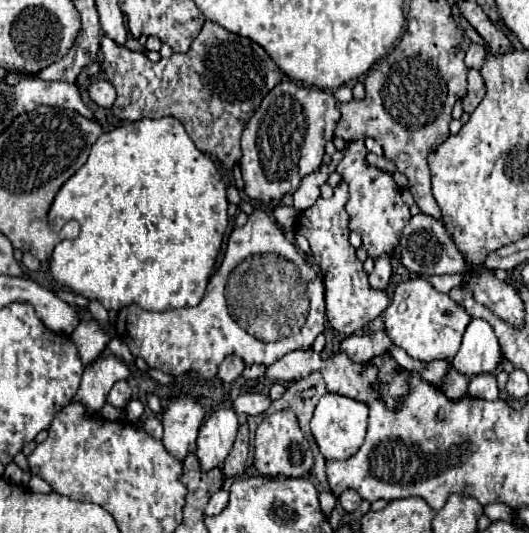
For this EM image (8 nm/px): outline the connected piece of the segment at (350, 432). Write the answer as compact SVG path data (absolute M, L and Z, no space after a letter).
M325 393L319 399L315 415L311 419L311 431L323 457L327 461L335 461L335 459L349 459L353 453L357 453L367 435L367 417L369 417L367 403L337 393Z

